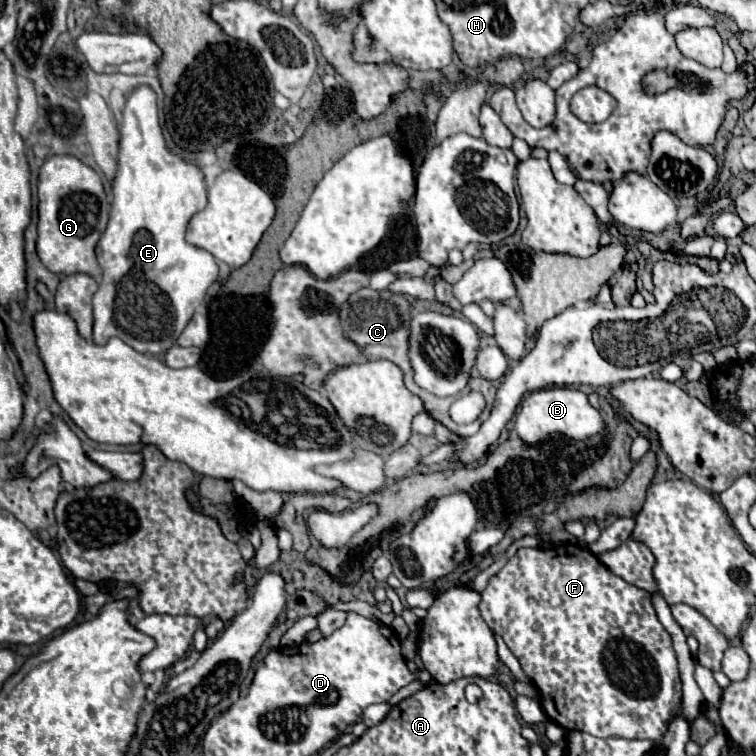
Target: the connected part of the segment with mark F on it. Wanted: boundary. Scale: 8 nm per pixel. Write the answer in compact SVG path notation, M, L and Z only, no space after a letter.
M560 544L560 546L548 546L548 548L520 548L508 562L506 566L494 574L488 580L488 586L482 592L482 602L480 602L480 614L484 622L496 630L510 648L510 652L518 658L522 670L526 676L538 686L540 690L540 700L542 706L548 714L548 718L556 724L560 724L566 730L580 730L588 732L592 736L632 736L640 740L656 740L666 732L668 720L672 720L680 708L682 702L682 684L678 676L678 664L676 664L676 654L672 648L672 638L664 630L664 626L658 622L652 596L646 590L640 590L628 582L624 582L620 576L612 574L588 548L582 548L578 544Z

